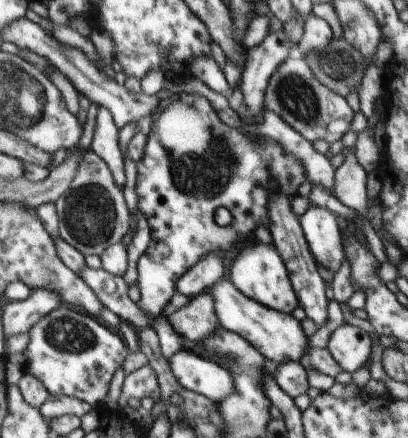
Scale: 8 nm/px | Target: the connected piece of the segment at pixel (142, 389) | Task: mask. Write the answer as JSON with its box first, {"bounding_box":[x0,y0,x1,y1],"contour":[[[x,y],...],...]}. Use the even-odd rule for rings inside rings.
{"bounding_box":[119,364,161,410],"contour":[[[149,364],[132,371],[125,377],[119,399],[121,410],[127,405],[129,398],[151,397],[155,402],[161,399],[158,376]]]}

